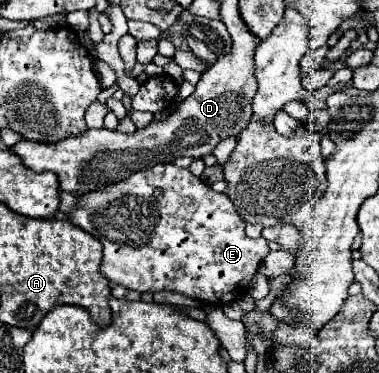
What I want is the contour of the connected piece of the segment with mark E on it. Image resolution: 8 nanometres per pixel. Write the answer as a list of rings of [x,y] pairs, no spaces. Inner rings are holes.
[[[156,164],[154,168],[140,170],[122,182],[78,196],[68,220],[102,242],[104,260],[100,272],[112,284],[138,292],[170,290],[210,304],[228,304],[246,294],[244,290],[248,290],[262,258],[268,254],[266,238],[246,236],[246,222],[234,210],[228,194],[214,192],[208,184],[190,174],[190,170],[174,164]],[[156,188],[162,190],[158,198],[152,196]]]

